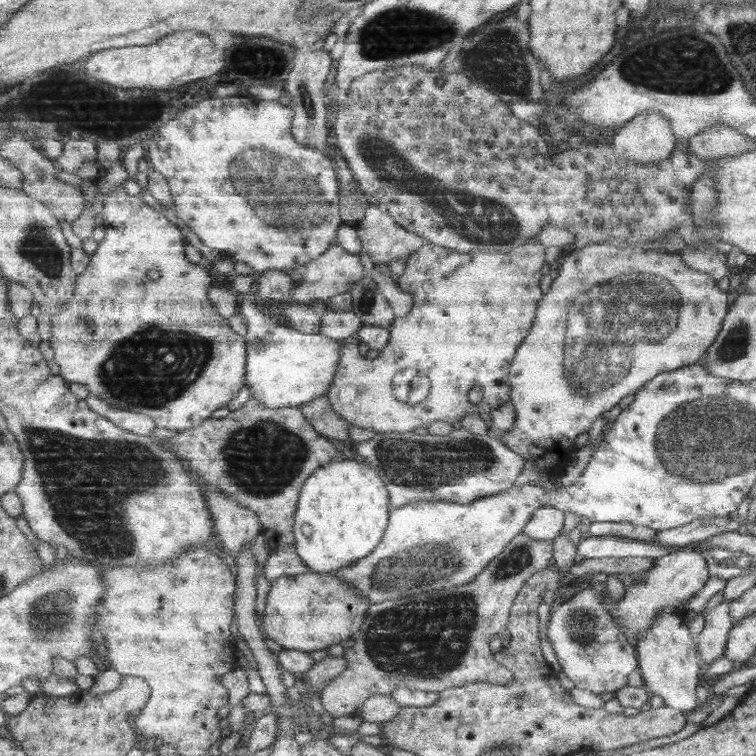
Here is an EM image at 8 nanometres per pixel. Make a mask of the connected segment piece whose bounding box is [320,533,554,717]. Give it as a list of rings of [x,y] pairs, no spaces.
[[[520,534],[505,547],[505,551],[486,566],[473,582],[452,589],[418,594],[412,597],[376,603],[369,610],[363,629],[355,634],[355,646],[346,650],[348,669],[331,680],[321,694],[324,708],[332,717],[350,716],[362,711],[366,701],[375,694],[390,696],[401,688],[442,693],[456,685],[487,682],[507,686],[515,678],[512,671],[492,658],[488,642],[509,624],[512,602],[520,593],[524,582],[535,572],[553,566],[553,544],[538,542]]]

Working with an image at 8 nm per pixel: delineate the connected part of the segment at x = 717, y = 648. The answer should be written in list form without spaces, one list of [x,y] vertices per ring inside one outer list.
[[[723,601],[703,614],[705,623],[702,631],[695,636],[697,652],[704,662],[712,662],[724,656],[727,638],[733,627],[730,603]]]

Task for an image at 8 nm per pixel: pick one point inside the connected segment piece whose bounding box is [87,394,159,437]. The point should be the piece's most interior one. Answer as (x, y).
(142, 424)

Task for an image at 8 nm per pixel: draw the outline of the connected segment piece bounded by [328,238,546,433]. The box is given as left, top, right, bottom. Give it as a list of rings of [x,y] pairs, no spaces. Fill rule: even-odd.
[[[528,240],[526,244],[521,244],[519,247],[513,247],[508,251],[456,251],[450,247],[438,246],[432,242],[428,242],[424,245],[417,253],[414,253],[407,262],[407,268],[404,274],[399,279],[399,283],[404,291],[409,292],[415,296],[414,309],[410,316],[406,318],[397,318],[392,325],[392,337],[390,339],[389,345],[374,359],[368,359],[364,355],[364,348],[360,342],[360,338],[357,334],[350,336],[350,338],[344,338],[342,343],[344,348],[342,348],[342,360],[340,368],[338,369],[337,378],[333,382],[331,391],[328,396],[333,402],[334,410],[338,412],[350,422],[353,426],[364,427],[370,430],[378,431],[379,433],[408,433],[416,428],[424,427],[429,428],[434,422],[438,420],[444,420],[450,422],[452,425],[454,422],[462,420],[467,414],[476,414],[480,412],[489,413],[495,408],[500,408],[505,402],[511,400],[512,397],[512,387],[509,383],[509,366],[513,362],[514,355],[516,354],[516,349],[525,340],[526,334],[530,328],[532,328],[533,320],[535,318],[540,298],[543,297],[542,292],[540,292],[540,277],[542,273],[542,266],[546,262],[545,259],[545,246],[540,244],[537,240]],[[408,368],[415,368],[421,373],[425,373],[432,382],[432,387],[428,397],[421,403],[416,403],[415,405],[405,405],[402,402],[402,398],[398,398],[398,374],[402,374],[402,370],[408,370]],[[476,389],[480,389],[482,392],[482,397],[479,401],[477,399],[471,399],[470,393],[473,393]]]

